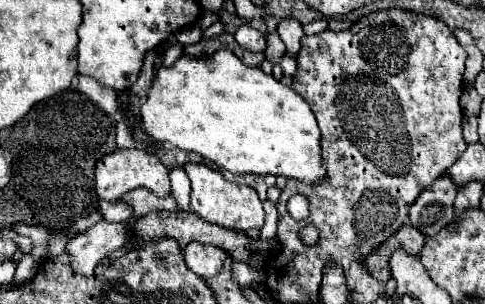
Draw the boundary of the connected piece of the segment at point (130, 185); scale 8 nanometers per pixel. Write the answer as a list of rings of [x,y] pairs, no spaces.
[[[131,147],[131,149],[117,149],[109,155],[103,155],[95,163],[95,193],[99,199],[107,201],[119,201],[127,191],[137,189],[137,187],[147,187],[155,191],[157,195],[169,195],[169,169],[153,157],[153,153],[141,149],[141,147]]]

